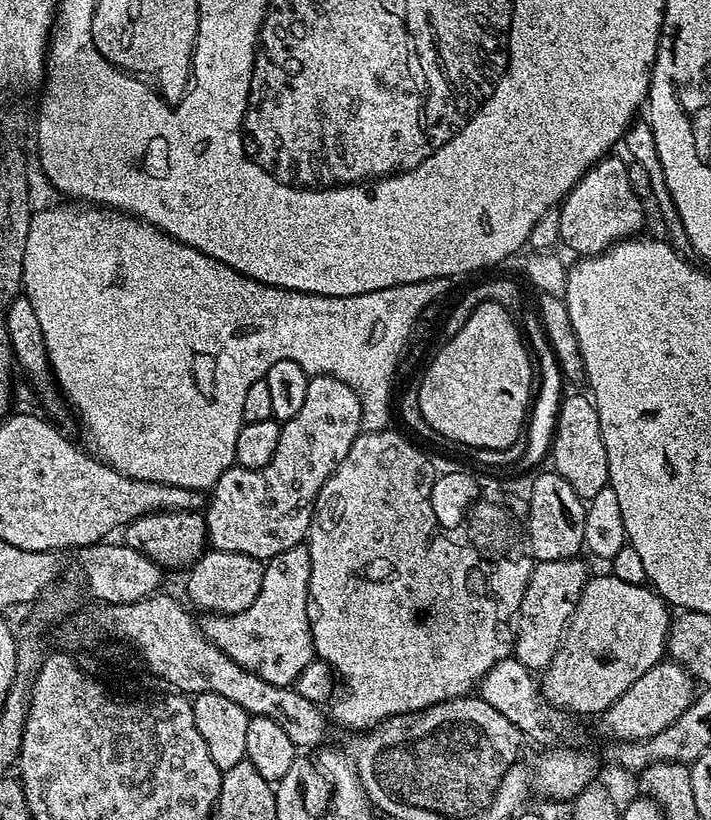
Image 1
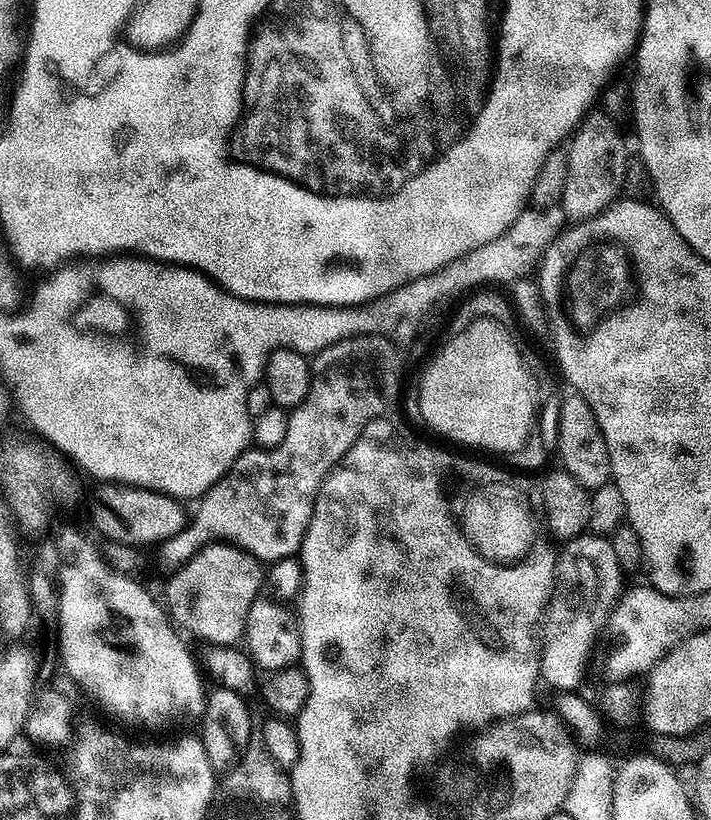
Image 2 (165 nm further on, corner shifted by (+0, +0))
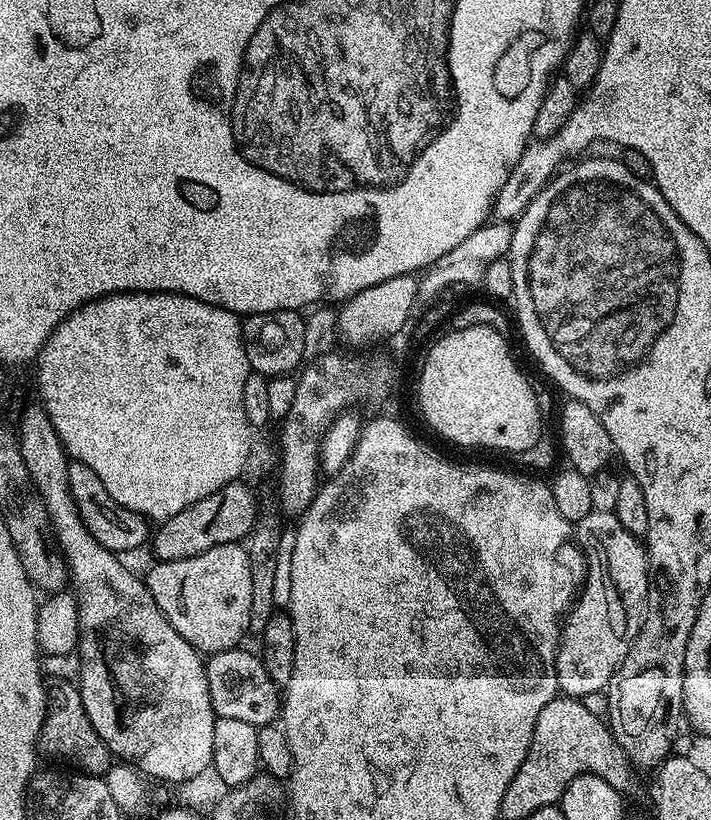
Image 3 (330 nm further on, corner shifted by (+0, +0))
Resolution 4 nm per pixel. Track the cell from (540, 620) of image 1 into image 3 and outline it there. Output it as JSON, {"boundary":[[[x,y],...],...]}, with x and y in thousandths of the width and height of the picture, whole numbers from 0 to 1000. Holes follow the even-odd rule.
{"boundary":[[[833,623],[824,627],[824,632],[807,640],[807,659],[816,662],[817,671],[827,677],[827,700],[807,740],[797,748],[790,761],[782,793],[782,826],[788,833],[786,843],[792,848],[828,851],[837,844],[848,845],[854,840],[858,827],[872,816],[872,809],[883,800],[886,788],[895,780],[911,734],[914,694],[907,665],[896,654],[886,651],[875,637],[869,637],[865,623]]]}

